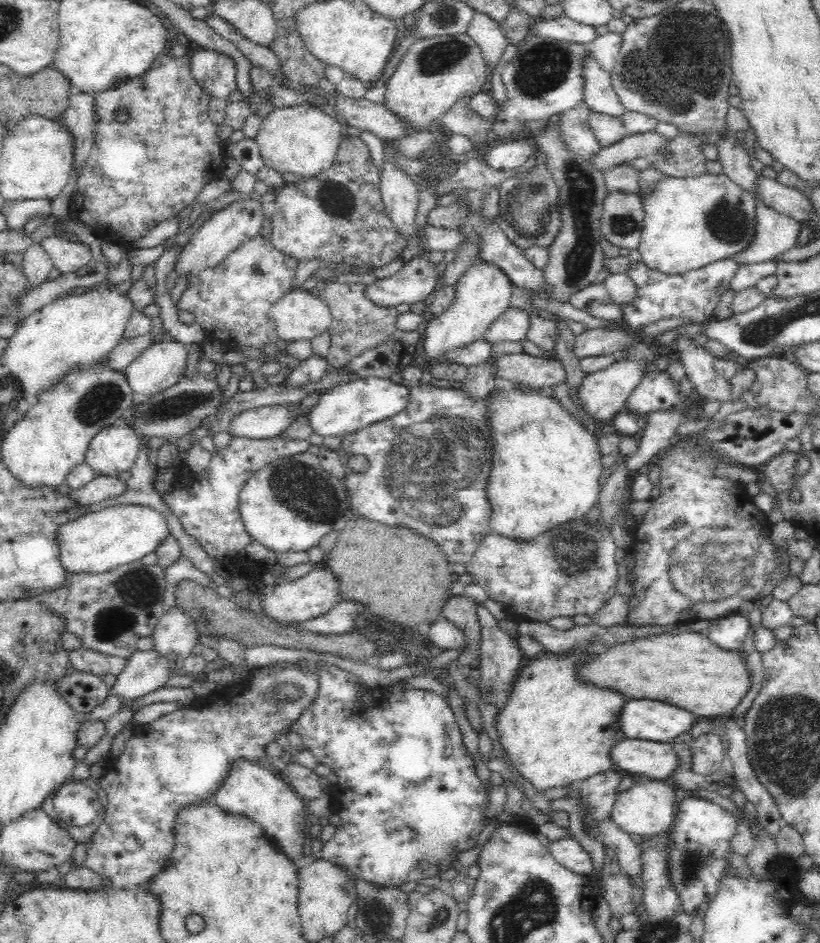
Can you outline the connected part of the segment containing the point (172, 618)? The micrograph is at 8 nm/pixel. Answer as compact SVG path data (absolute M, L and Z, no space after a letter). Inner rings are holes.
M176 606L160 618L152 635L152 649L168 660L180 663L193 653L199 636L191 617Z

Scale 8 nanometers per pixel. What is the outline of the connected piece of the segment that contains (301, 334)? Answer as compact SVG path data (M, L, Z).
M292 289L276 301L268 318L280 339L286 342L310 341L329 330L331 310L310 291Z

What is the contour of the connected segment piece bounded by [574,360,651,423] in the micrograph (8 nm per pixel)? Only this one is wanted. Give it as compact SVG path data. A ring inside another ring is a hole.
M618 360L608 368L597 370L596 372L586 374L584 380L580 382L576 390L575 403L580 403L584 413L590 417L592 422L599 423L602 420L613 419L622 410L625 410L627 398L632 390L638 386L640 378L644 373L651 369L646 362L633 362L632 360Z

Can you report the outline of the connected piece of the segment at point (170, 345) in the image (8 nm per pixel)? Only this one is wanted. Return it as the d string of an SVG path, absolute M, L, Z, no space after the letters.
M158 340L123 370L133 394L145 398L177 383L184 374L188 347L175 340Z

